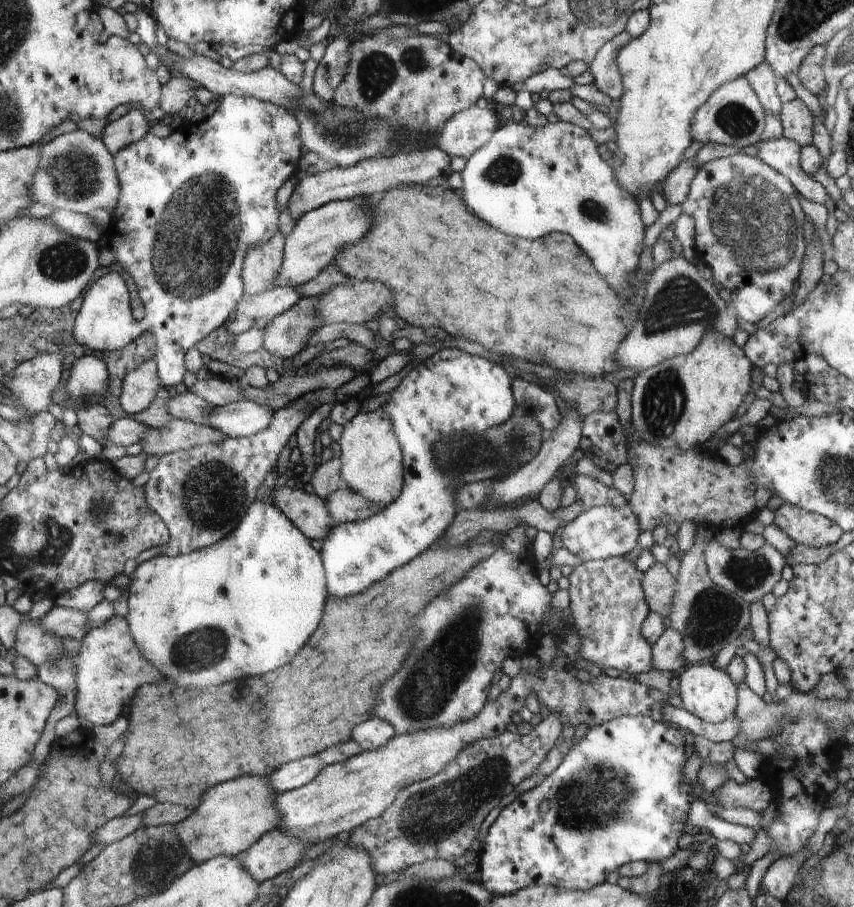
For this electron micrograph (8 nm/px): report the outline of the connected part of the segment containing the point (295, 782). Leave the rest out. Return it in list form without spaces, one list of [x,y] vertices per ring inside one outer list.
[[[318,755],[290,761],[274,771],[270,782],[276,793],[291,791],[312,782],[326,765]]]

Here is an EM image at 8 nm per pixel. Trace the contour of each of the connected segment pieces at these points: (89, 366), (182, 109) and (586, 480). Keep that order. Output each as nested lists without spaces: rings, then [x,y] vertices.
[[[81,356],[74,363],[67,384],[67,391],[73,400],[104,394],[109,385],[109,372],[104,362],[96,356]]]
[[[173,76],[166,86],[162,87],[161,103],[158,107],[168,114],[183,114],[187,112],[188,100],[195,96],[199,87],[202,86],[186,77]]]
[[[583,474],[575,476],[574,489],[577,492],[577,500],[582,501],[588,508],[602,505],[621,507],[628,503],[626,496],[613,486],[604,486],[601,482]]]

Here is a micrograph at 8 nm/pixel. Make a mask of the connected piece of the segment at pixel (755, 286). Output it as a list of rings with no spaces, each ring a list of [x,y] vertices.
[[[739,152],[700,165],[688,198],[681,204],[681,212],[694,218],[696,256],[711,268],[716,285],[727,290],[731,309],[746,322],[760,322],[784,296],[791,293],[794,280],[800,276],[800,260],[804,254],[804,212],[796,189],[788,178],[770,168],[758,156]]]

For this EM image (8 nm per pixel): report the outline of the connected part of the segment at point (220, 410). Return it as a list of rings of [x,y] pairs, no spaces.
[[[240,400],[211,409],[209,424],[228,437],[249,437],[266,430],[276,410],[248,400]]]

